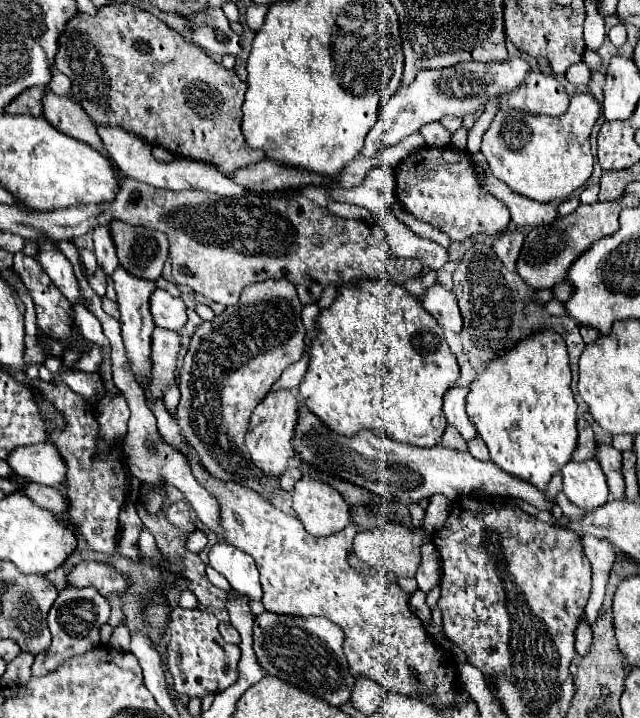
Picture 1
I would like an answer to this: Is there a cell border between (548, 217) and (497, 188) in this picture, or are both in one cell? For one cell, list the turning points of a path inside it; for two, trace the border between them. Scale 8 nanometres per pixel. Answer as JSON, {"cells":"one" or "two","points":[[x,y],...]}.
{"cells":"one","points":[[539,212]]}

